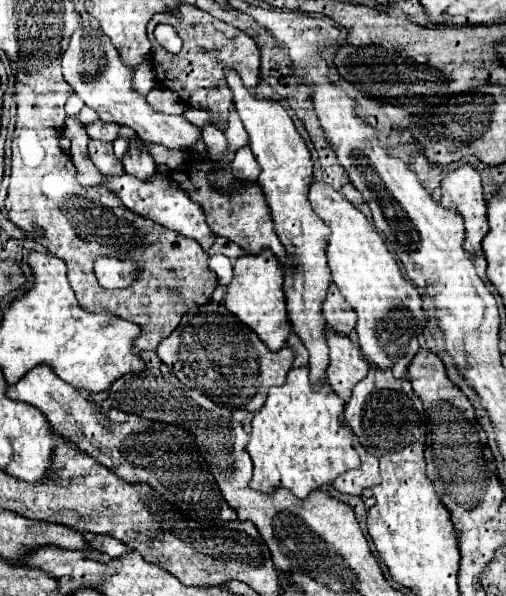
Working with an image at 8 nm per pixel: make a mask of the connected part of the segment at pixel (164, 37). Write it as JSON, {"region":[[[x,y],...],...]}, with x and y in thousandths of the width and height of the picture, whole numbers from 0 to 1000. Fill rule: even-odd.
{"region":[[[316,39],[308,49],[304,49],[304,62],[308,69],[336,89],[352,89],[360,82],[360,65],[352,62],[352,55],[344,52],[340,42],[324,42]]]}

